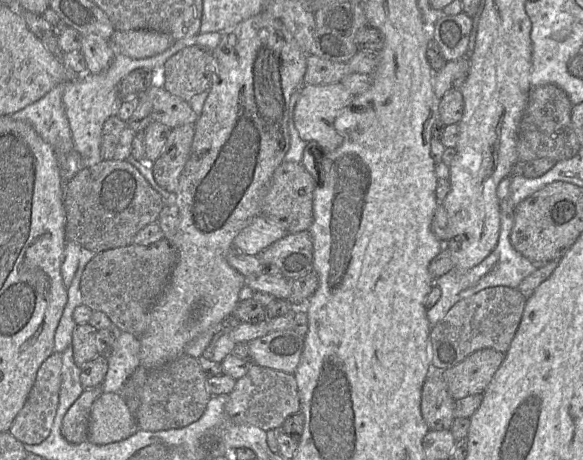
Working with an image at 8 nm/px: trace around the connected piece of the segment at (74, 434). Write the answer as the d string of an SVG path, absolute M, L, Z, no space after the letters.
M101 386L85 389L66 412L61 427L61 434L66 441L79 444L88 440L91 408L102 393Z

